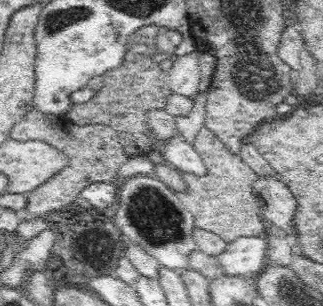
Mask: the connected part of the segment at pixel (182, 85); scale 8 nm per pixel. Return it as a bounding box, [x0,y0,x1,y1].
[166,53,201,98]

